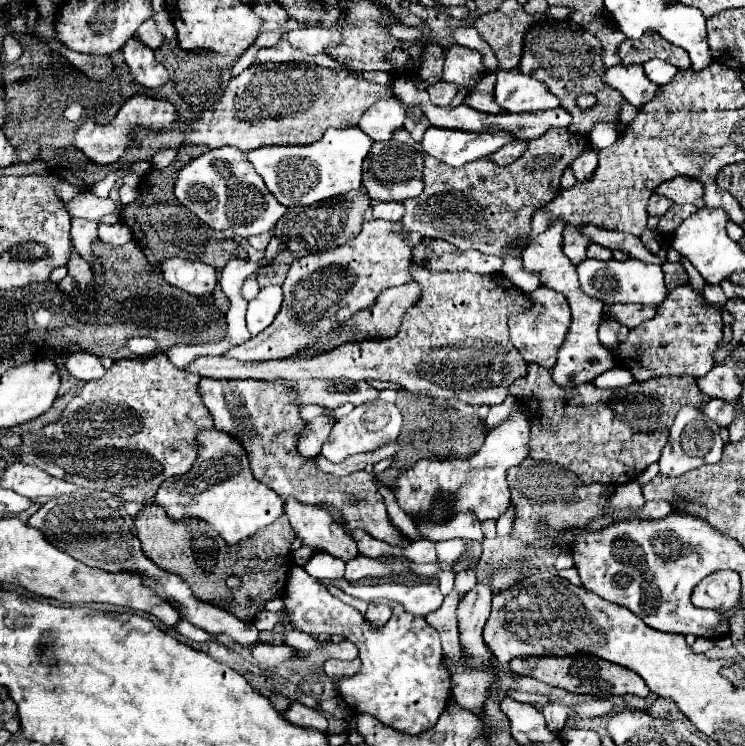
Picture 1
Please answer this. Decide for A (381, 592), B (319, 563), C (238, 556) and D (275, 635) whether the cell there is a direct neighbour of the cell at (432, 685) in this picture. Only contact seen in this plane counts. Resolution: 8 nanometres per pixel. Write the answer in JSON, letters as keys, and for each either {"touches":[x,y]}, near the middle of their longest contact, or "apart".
{"A":{"touches":[414,615]},"B":{"touches":[310,575]},"C":{"touches":[287,575]},"D":{"touches":[272,629]}}

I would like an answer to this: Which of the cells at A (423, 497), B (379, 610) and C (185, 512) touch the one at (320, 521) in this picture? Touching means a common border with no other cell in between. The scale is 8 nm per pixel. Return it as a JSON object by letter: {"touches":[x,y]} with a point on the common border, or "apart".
{"A":"apart","B":"apart","C":{"touches":[283,506]}}

